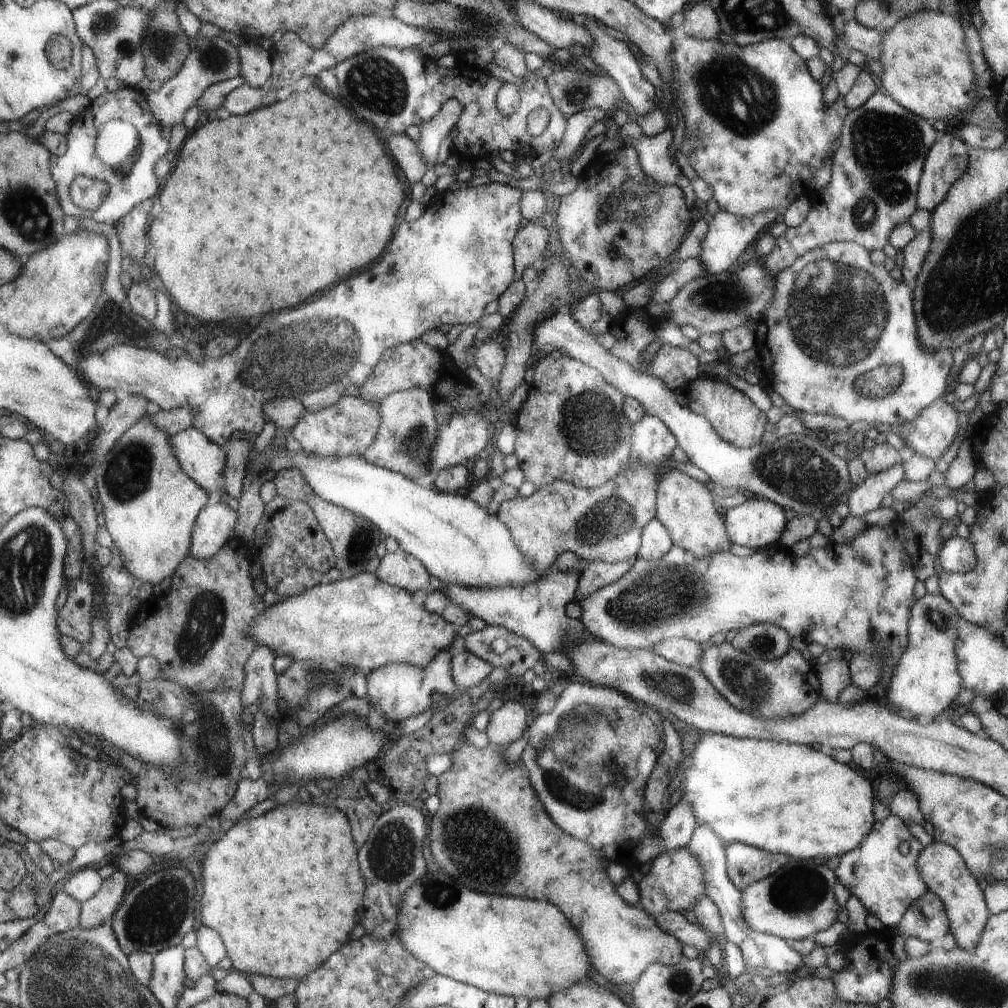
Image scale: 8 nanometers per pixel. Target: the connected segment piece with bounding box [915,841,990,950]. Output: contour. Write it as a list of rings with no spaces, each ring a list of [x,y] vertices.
[[[931,841],[919,850],[915,864],[925,890],[941,900],[947,917],[948,933],[953,936],[957,948],[969,950],[969,946],[975,946],[990,914],[976,878],[971,876],[957,850],[949,844]]]

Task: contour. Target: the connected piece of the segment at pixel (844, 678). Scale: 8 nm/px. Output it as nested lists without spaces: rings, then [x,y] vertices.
[[[847,655],[837,660],[829,659],[822,666],[815,666],[820,696],[827,702],[837,702],[837,694],[850,683],[846,657]]]

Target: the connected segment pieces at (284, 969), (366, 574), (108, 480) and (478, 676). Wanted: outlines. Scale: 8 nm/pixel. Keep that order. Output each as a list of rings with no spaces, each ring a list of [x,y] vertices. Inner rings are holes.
[[[289,802],[285,806],[279,806],[263,816],[257,818],[243,818],[239,820],[223,838],[219,838],[209,852],[203,858],[201,864],[201,878],[205,882],[205,894],[201,896],[201,924],[217,930],[221,938],[225,940],[229,958],[233,958],[233,966],[239,970],[239,973],[245,974],[263,974],[263,976],[297,976],[305,978],[313,970],[317,970],[337,948],[341,948],[347,940],[351,930],[357,924],[357,910],[363,900],[365,892],[365,880],[361,876],[359,864],[357,864],[357,846],[351,836],[351,824],[349,818],[343,816],[337,808],[327,808],[327,806],[315,806],[307,802]]]
[[[373,567],[351,578],[323,584],[306,590],[299,596],[278,601],[265,610],[249,628],[249,638],[259,646],[269,646],[277,656],[291,656],[294,661],[336,662],[341,666],[357,666],[363,670],[375,670],[381,666],[405,662],[413,666],[429,666],[437,654],[458,645],[458,625],[447,622],[441,615],[429,612],[427,608],[417,608],[413,594],[398,586],[385,584],[377,578]]]
[[[149,412],[121,436],[115,448],[97,465],[96,496],[103,506],[104,537],[122,555],[123,564],[131,575],[152,585],[163,582],[184,567],[183,560],[191,556],[197,519],[206,505],[213,502],[209,491],[199,486],[181,466],[169,436],[171,434],[165,430],[157,430]]]
[[[462,650],[453,658],[453,678],[464,690],[479,684],[492,670],[493,666],[489,662],[473,656],[469,651]]]

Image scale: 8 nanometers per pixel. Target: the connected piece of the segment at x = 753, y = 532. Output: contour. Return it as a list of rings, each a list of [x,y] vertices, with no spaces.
[[[747,494],[745,502],[722,511],[722,519],[730,542],[752,551],[776,543],[788,521],[781,506]]]

